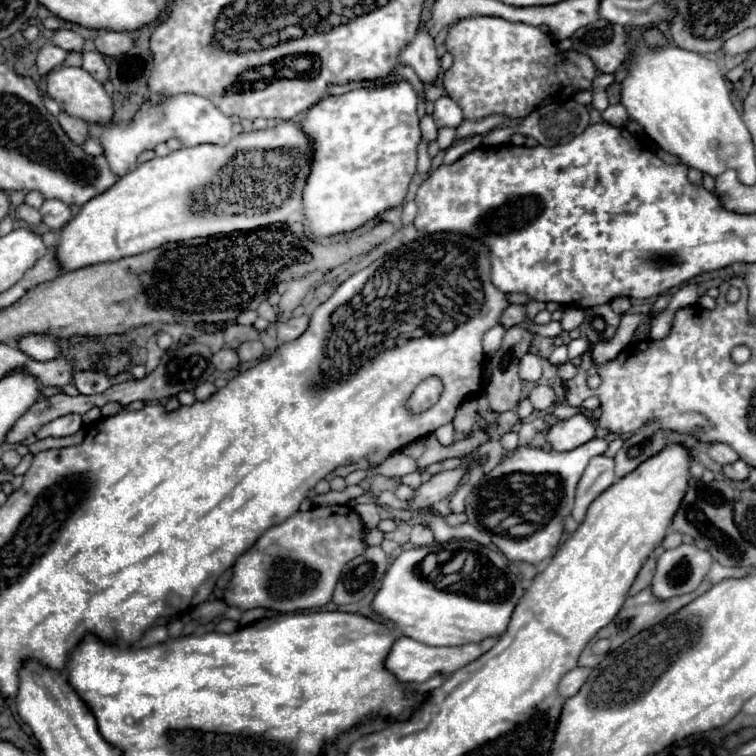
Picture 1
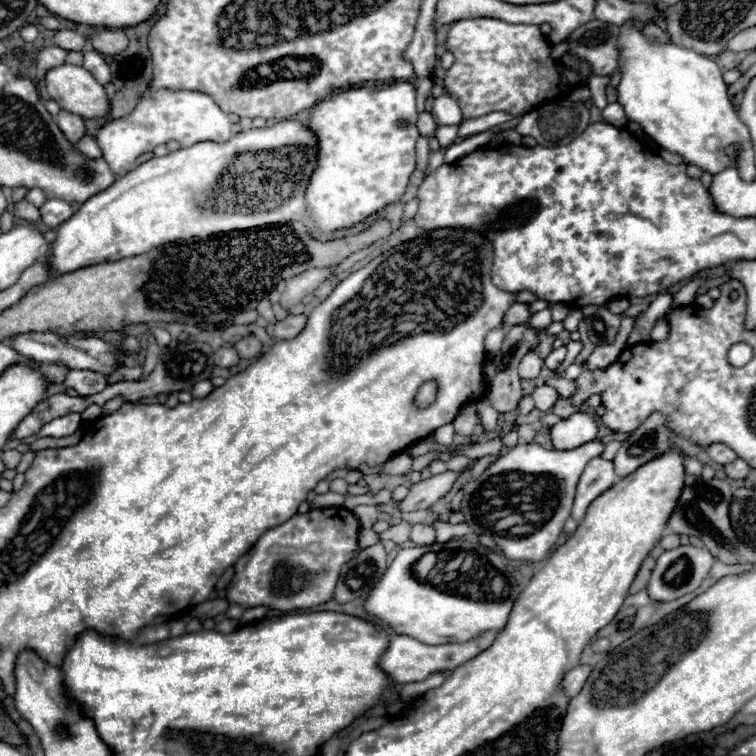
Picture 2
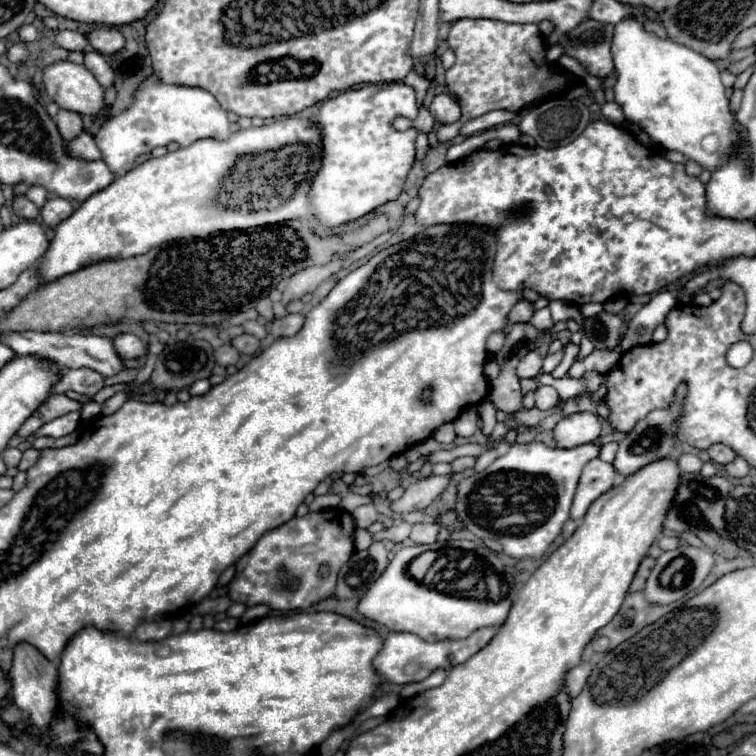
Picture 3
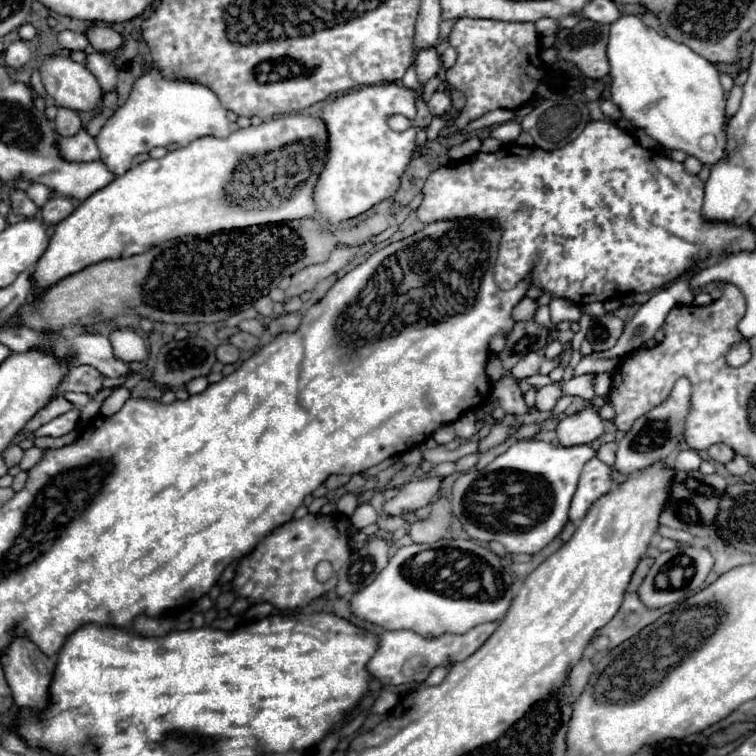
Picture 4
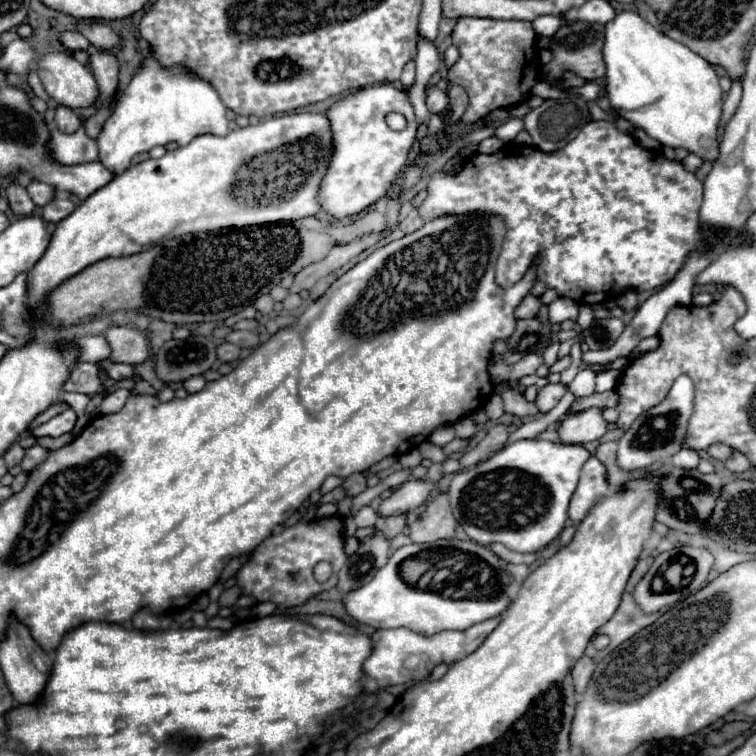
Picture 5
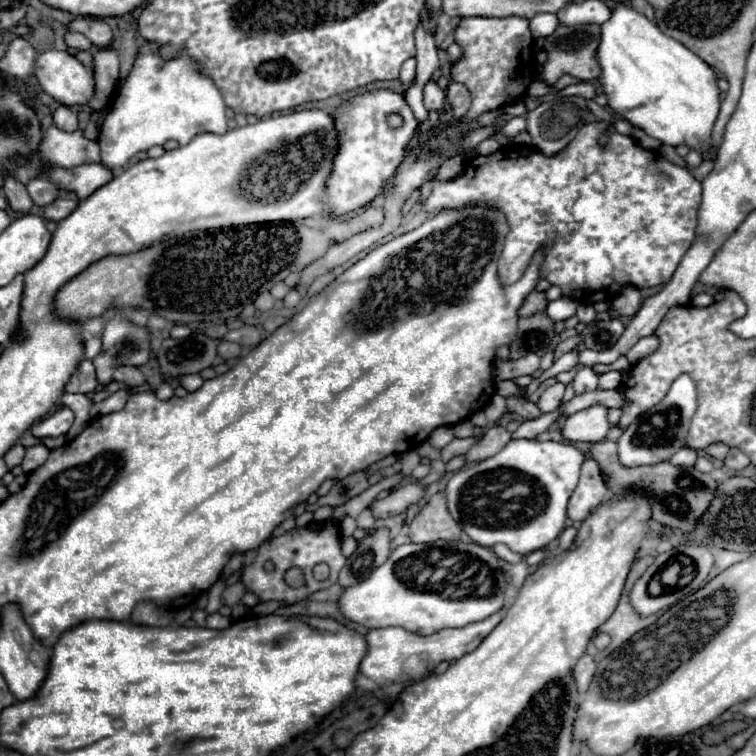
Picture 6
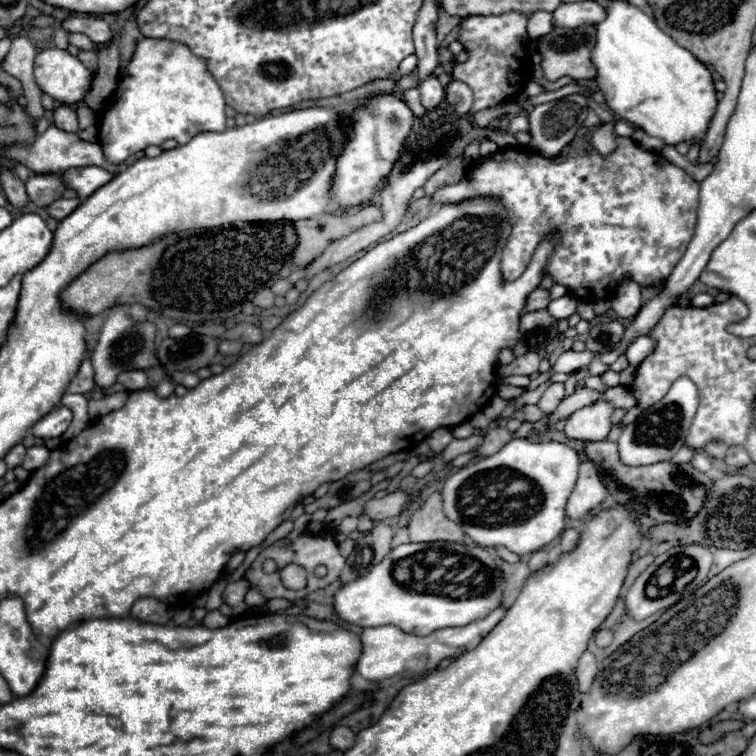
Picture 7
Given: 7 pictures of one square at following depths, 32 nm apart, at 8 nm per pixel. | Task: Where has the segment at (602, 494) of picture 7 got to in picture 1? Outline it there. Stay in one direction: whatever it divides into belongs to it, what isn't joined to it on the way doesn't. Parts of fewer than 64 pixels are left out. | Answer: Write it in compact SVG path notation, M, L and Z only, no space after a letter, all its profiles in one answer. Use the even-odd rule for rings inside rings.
M602 454L590 460L588 468L584 470L578 490L576 490L576 502L572 508L572 516L576 522L582 522L586 516L588 506L614 484L614 458Z

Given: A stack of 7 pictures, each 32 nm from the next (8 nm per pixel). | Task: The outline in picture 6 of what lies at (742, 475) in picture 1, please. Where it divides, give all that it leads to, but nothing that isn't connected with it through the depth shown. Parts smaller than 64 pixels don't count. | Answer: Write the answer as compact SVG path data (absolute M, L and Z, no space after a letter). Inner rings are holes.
M732 448L728 454L728 460L724 460L724 462L726 462L726 468L730 468L734 472L740 472L750 464L748 456L744 456L744 452L740 452L738 448Z

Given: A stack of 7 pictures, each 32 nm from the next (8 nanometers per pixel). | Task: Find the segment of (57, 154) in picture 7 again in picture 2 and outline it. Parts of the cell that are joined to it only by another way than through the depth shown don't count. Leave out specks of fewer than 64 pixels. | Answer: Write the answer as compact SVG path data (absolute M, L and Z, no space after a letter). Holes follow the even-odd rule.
M84 136L84 140L80 140L80 144L76 144L76 148L80 148L80 152L84 152L88 158L100 158L102 156L102 150L92 136Z

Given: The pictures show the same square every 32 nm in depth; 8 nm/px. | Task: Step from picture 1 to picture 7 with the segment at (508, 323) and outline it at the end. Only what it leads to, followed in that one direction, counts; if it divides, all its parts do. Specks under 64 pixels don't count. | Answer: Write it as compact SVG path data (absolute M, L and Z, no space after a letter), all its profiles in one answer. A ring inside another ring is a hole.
M536 288L528 300L526 300L526 306L524 306L524 314L528 312L536 312L536 310L544 310L548 306L550 298L548 298L548 290L542 290L542 288Z

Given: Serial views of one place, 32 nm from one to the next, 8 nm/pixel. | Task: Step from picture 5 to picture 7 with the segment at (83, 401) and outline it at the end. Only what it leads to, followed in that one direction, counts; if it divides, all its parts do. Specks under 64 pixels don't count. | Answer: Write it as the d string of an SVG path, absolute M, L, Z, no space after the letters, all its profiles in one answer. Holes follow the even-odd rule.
M65 393L62 397L61 404L68 406L68 408L74 412L74 420L72 420L68 432L62 436L64 440L72 440L74 436L78 436L78 434L80 434L80 432L90 423L88 415L88 398L84 398L82 394Z

